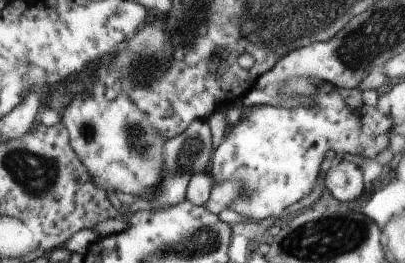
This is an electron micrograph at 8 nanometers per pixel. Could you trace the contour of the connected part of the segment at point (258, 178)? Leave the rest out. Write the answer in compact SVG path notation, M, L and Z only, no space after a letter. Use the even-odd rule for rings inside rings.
M320 81L319 94L311 97L317 105L307 110L268 105L243 108L242 121L227 129L210 162L213 182L240 180L246 187L246 193L231 205L230 210L256 222L272 215L281 216L284 209L310 194L329 150L336 151L336 161L339 161L344 154L360 155L370 148L373 136L363 129L359 112L349 110L336 89Z

